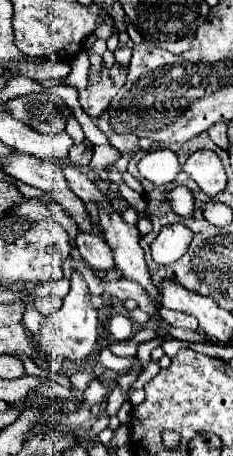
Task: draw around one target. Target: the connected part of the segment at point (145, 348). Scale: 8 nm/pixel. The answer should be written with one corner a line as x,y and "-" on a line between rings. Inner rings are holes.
159,336
159,337
155,337
150,341
140,343
138,345
136,356
138,357
138,359
140,360
143,366
147,366
148,363
150,362
151,352
156,347
159,347
163,341
166,341
168,339
169,337

